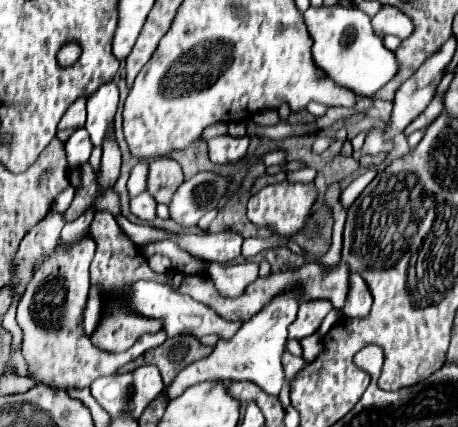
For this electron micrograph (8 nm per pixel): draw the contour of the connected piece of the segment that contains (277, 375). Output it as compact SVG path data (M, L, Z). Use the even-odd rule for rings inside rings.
M293 290L293 292L285 292L285 294L277 296L259 314L255 314L249 322L245 322L233 338L219 340L219 344L215 346L215 350L209 356L183 368L177 374L177 378L167 386L167 390L165 390L167 400L177 398L179 394L185 392L185 388L205 382L205 380L253 382L267 394L277 396L281 392L281 386L285 380L283 366L281 366L281 354L283 354L285 342L287 342L287 328L295 320L297 308L299 308L299 292Z

